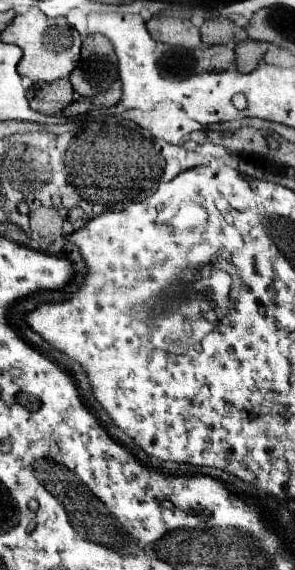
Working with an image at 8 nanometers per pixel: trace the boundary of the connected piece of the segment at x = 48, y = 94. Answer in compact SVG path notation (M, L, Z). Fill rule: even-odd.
M59 79L53 83L35 83L29 89L31 107L47 115L65 109L71 101L73 101L73 87L69 79Z

